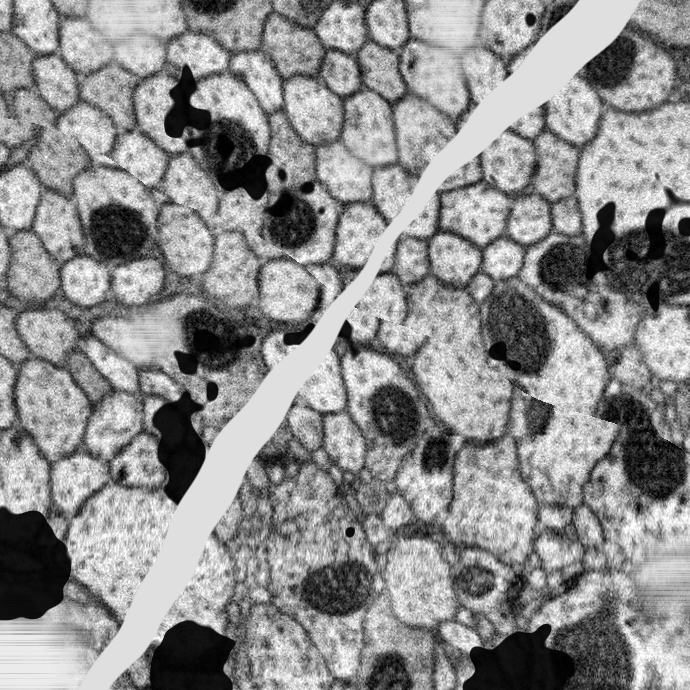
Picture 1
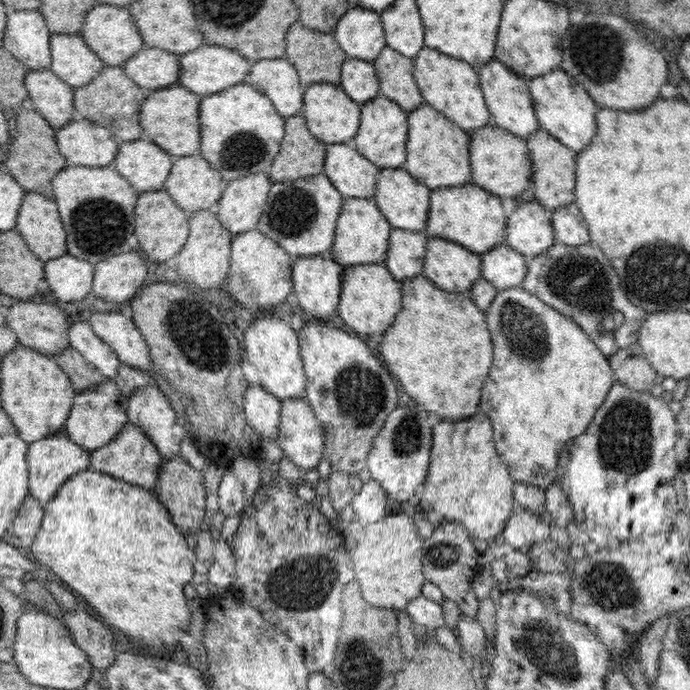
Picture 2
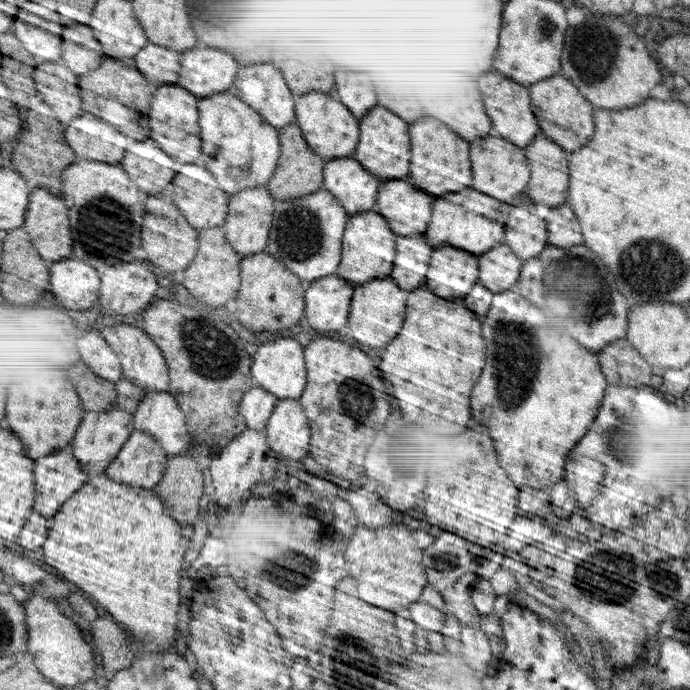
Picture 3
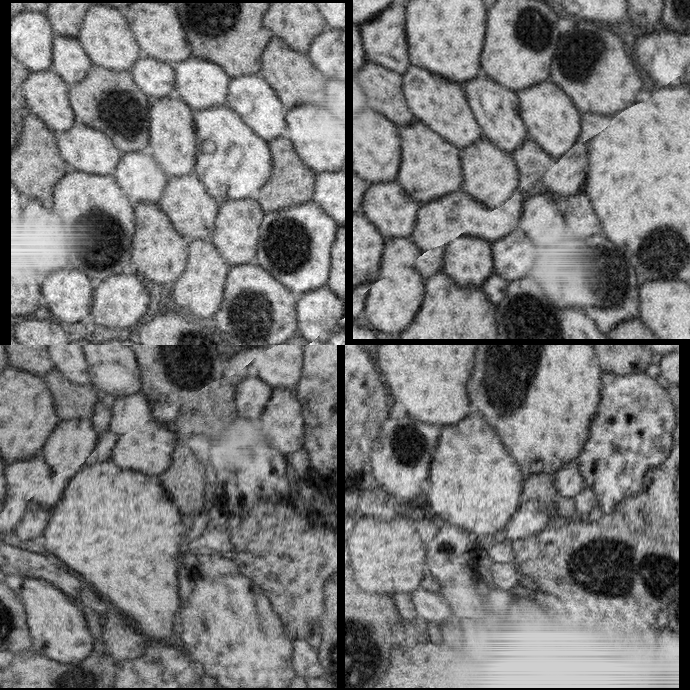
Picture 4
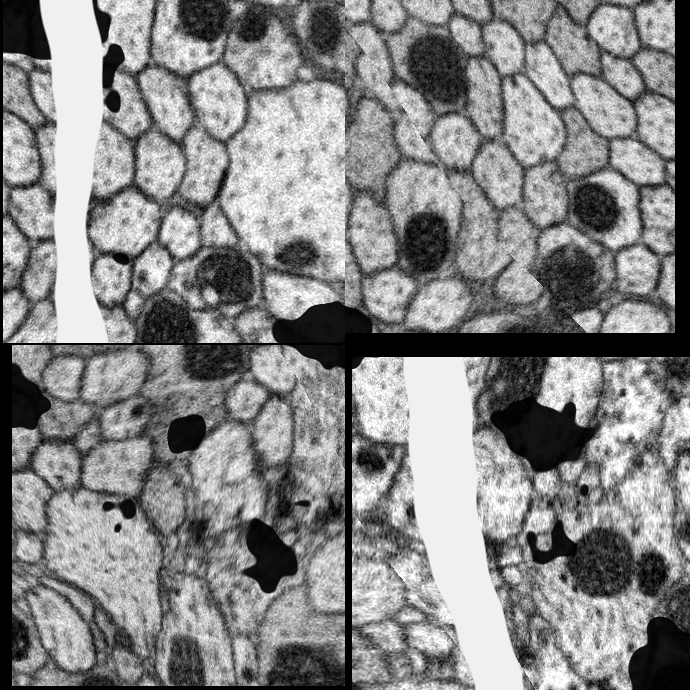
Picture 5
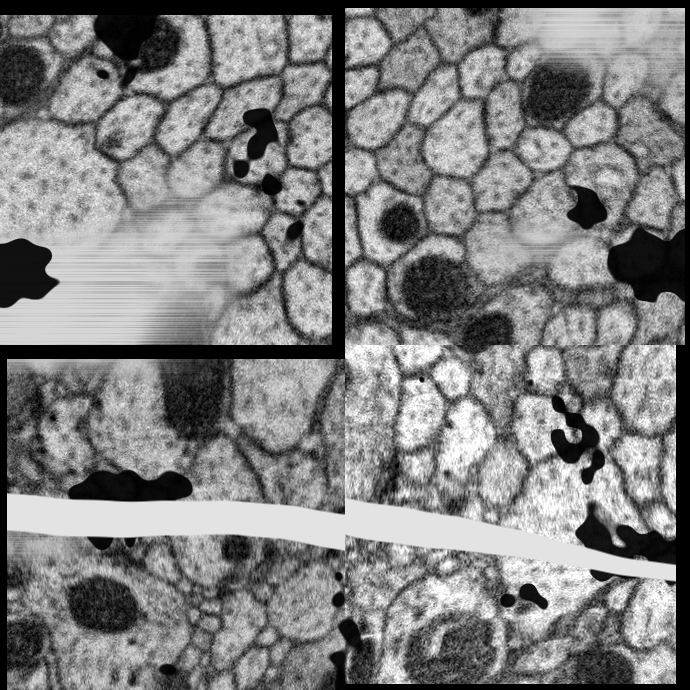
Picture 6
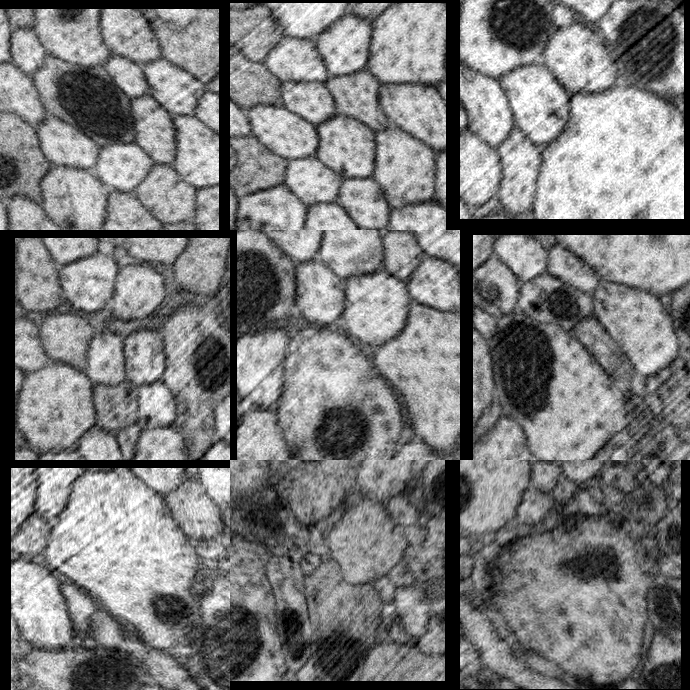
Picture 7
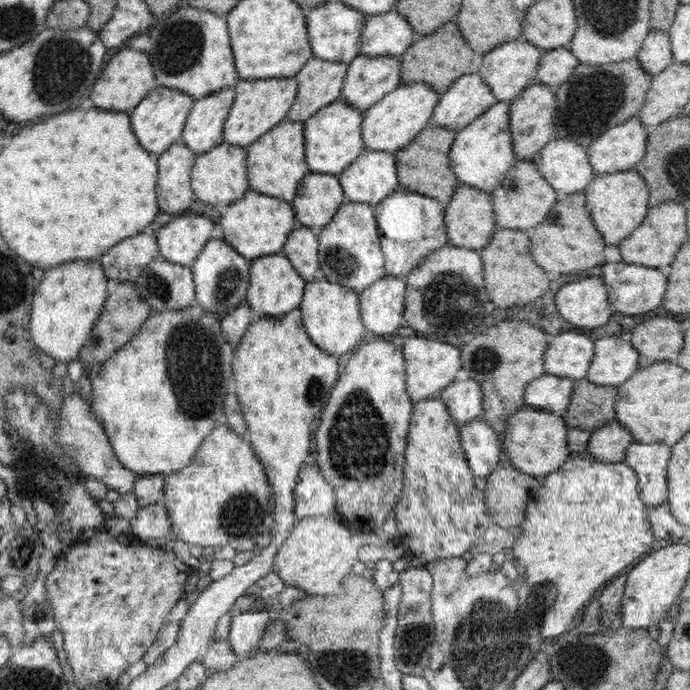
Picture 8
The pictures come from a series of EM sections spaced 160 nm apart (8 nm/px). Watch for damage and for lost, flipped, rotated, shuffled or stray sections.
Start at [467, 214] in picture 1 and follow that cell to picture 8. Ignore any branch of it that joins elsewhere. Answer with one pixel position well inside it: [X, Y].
[257, 225]

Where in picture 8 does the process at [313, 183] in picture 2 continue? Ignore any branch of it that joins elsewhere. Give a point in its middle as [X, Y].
[408, 226]

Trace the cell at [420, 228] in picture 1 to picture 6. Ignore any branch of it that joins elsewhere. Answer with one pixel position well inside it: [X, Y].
[297, 188]

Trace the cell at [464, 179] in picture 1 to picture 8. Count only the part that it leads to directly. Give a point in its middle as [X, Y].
[273, 164]

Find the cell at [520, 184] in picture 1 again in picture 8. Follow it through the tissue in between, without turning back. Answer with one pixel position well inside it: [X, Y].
[217, 177]

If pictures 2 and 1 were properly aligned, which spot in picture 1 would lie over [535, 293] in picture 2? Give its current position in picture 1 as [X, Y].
[523, 287]

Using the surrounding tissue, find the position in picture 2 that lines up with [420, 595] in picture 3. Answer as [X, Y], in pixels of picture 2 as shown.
[417, 589]

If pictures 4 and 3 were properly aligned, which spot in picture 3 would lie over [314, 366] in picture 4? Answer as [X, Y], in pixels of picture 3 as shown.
[309, 378]

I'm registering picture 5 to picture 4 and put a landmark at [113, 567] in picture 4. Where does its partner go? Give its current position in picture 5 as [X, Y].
[114, 587]

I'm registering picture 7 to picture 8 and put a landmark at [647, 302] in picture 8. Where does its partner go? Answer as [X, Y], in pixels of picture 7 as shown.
[74, 298]

